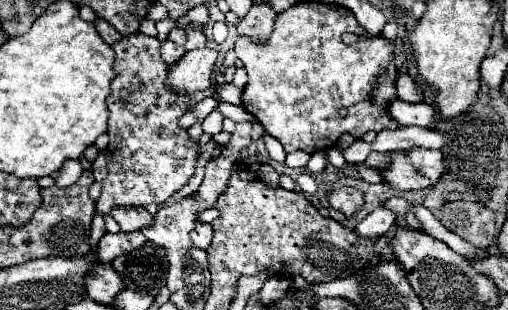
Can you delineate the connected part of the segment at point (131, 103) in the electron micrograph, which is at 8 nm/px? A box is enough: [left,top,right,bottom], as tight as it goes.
[96,33,200,215]

